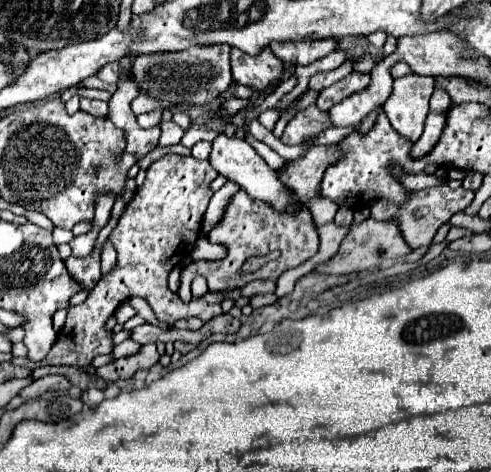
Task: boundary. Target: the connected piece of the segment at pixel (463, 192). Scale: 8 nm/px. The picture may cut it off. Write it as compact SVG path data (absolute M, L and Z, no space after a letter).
M440 184L440 186L434 186L434 188L426 188L426 190L418 190L414 192L412 200L402 204L402 206L396 206L396 204L390 204L388 200L378 200L370 212L372 212L372 218L374 220L396 220L398 222L398 230L402 232L402 238L406 240L406 244L410 248L418 248L418 246L430 246L436 230L448 222L448 218L456 212L462 212L474 198L474 192L472 190L466 190L466 188L458 188L458 190L452 190L448 184Z

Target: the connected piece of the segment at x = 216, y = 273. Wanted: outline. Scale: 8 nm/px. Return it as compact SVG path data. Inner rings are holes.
M238 190L230 198L222 220L208 232L208 240L216 240L218 244L224 244L228 248L228 256L218 262L196 260L196 262L190 262L188 266L184 266L180 272L180 288L178 288L180 299L184 302L192 300L190 284L192 284L194 276L204 276L208 280L210 292L224 292L224 290L242 288L242 286L246 286L246 282L252 282L258 278L278 280L278 276L282 272L296 268L302 262L306 262L308 258L312 258L318 252L318 232L316 232L314 220L310 216L310 210L306 208L306 204L296 194L292 194L292 200L294 200L294 208L280 212L280 210L274 210L270 204L266 204L262 200L252 200L250 196L246 196L246 192ZM272 250L280 250L278 260L264 264L264 268L260 268L254 274L248 274L248 278L240 274L240 266L248 256L260 256L260 254L268 254Z

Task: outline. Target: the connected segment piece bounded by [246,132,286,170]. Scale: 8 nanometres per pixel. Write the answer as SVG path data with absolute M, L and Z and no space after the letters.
M250 132L246 134L246 142L248 142L248 144L250 144L250 146L252 146L252 148L254 148L254 150L256 150L264 160L266 160L266 164L268 164L270 168L280 170L280 168L282 168L282 164L286 162L286 160L284 160L282 156L278 156L270 146L266 146L264 142L258 142Z

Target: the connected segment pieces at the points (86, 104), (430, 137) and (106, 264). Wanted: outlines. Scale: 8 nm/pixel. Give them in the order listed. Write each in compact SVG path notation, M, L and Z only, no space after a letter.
M82 98L80 100L80 110L86 110L88 114L92 114L92 116L98 116L98 118L102 118L102 116L106 116L106 102L90 102L90 100L86 100L86 98Z
M429 111L425 120L422 136L412 147L410 152L411 156L420 158L420 156L424 156L424 154L428 154L432 150L432 146L440 138L440 132L444 128L444 120L446 120L446 114L444 112Z
M106 238L100 256L102 256L102 274L106 274L106 272L110 272L110 270L114 268L114 264L116 264L116 250L114 250L110 238Z

